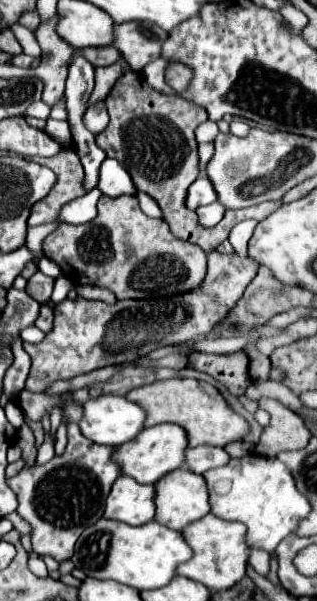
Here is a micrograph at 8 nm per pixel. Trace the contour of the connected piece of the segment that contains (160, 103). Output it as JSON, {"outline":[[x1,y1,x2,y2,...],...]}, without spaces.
{"outline":[[139,72,123,74,105,98,111,120,109,126,97,134,97,146,105,150,109,158,119,160,119,164,131,174,135,188,149,194,159,204,163,220,179,240,187,240,205,252,213,252,223,240,229,238,229,232,237,222,247,218,263,220,277,206,281,206,281,202,265,202,245,210,227,210,215,228,201,228,195,212,185,208,185,192,199,176,195,128,207,120,205,110,193,102,181,100,177,94,161,94,139,78,143,78]]}

